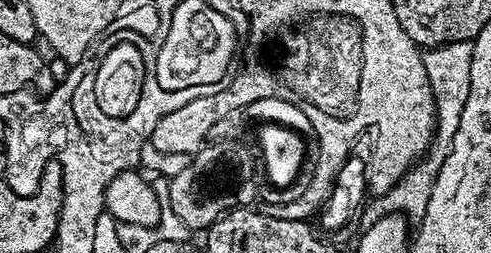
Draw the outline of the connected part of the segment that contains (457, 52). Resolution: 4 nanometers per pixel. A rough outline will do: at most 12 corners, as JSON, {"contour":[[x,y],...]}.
{"contour":[[473,45],[424,49],[437,129],[370,217],[420,222],[471,90]]}

